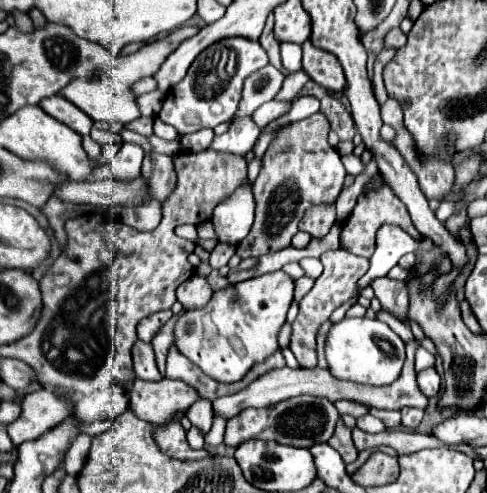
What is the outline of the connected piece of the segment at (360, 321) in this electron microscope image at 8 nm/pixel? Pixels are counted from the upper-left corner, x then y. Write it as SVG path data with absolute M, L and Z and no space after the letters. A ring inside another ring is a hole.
M344 318L338 324L330 326L326 336L326 362L332 376L338 380L348 380L354 384L368 386L388 386L400 378L404 360L406 360L406 344L402 338L384 322L376 318ZM382 344L390 344L392 352L388 352Z

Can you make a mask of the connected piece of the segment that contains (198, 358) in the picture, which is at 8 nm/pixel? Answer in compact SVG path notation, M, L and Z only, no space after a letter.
M268 272L218 290L208 306L184 312L176 322L174 344L204 374L220 382L240 380L252 364L278 350L278 332L286 322L288 306L294 300L294 280L282 272Z

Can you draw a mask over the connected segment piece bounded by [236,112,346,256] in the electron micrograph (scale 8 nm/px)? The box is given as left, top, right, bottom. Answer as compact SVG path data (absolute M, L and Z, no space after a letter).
M322 112L278 128L262 158L260 174L252 184L256 218L250 234L236 248L238 256L264 256L290 246L306 208L312 204L334 202L338 198L346 172L338 150L328 144L328 132L330 122Z

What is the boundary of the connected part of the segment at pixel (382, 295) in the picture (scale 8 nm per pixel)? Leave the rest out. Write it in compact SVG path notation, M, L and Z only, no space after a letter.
M388 276L372 280L374 294L378 296L382 308L392 312L398 320L406 320L408 312L408 290L402 280L392 280Z

